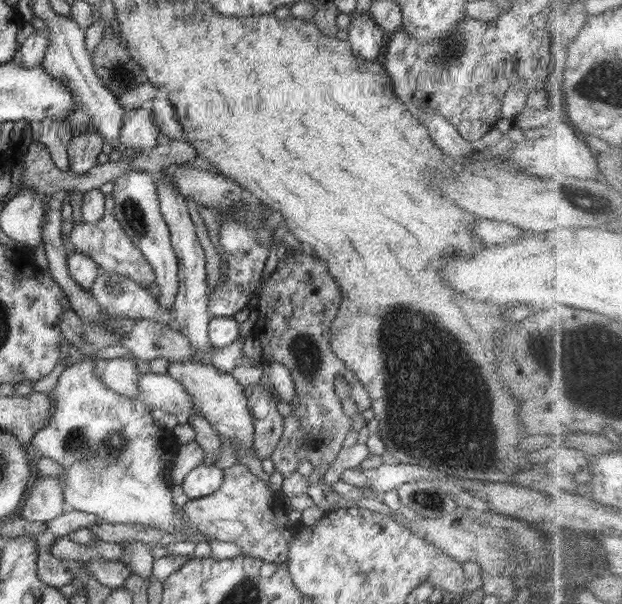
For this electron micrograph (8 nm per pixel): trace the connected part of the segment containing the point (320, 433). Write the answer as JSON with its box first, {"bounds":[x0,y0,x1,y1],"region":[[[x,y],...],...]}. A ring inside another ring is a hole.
{"bounds":[252,242,372,477],"region":[[[287,242],[285,255],[280,253],[276,268],[268,278],[265,278],[259,289],[260,299],[256,304],[258,319],[252,329],[254,338],[261,342],[261,350],[265,361],[275,361],[284,364],[293,379],[296,390],[296,403],[292,406],[289,416],[284,418],[284,431],[270,458],[274,462],[274,468],[283,477],[291,476],[296,472],[302,460],[308,460],[314,467],[322,463],[331,465],[337,454],[343,452],[341,444],[347,433],[352,430],[354,418],[345,414],[341,399],[335,395],[335,380],[345,378],[351,387],[351,398],[358,406],[358,412],[362,413],[372,407],[372,398],[354,372],[332,351],[330,347],[331,327],[336,321],[336,314],[340,310],[342,299],[341,287],[334,280],[327,265],[307,246],[299,242]]]}

